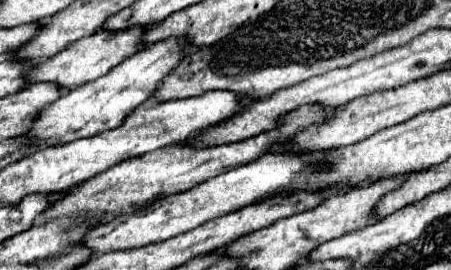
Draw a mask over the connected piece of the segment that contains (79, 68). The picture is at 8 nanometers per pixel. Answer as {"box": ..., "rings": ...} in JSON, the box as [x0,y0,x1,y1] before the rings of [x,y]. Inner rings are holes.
{"box":[27,25,147,91],"rings":[[[135,25],[133,29],[123,29],[123,31],[97,31],[95,35],[85,37],[83,41],[77,41],[75,45],[69,45],[67,49],[57,53],[55,59],[51,57],[51,59],[35,65],[31,69],[31,73],[27,75],[27,79],[31,83],[53,81],[63,91],[75,89],[77,85],[83,85],[101,75],[107,75],[107,71],[111,71],[115,65],[119,65],[127,57],[133,57],[135,53],[139,53],[145,47],[145,39],[143,39],[145,31],[147,31],[147,27],[139,27],[139,25]]]}

